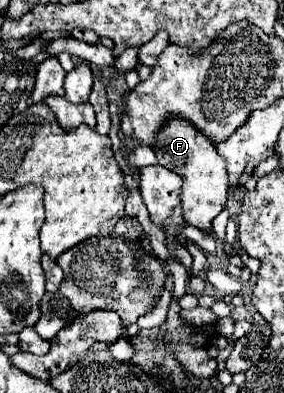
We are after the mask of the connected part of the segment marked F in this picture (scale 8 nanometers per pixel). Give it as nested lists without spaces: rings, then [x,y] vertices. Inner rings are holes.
[[[173,117],[159,129],[159,133],[155,133],[153,151],[157,155],[159,165],[179,173],[185,179],[181,189],[185,221],[203,231],[209,231],[211,221],[223,211],[227,203],[227,189],[229,189],[227,163],[217,153],[215,143],[203,131],[199,131],[191,121]]]

